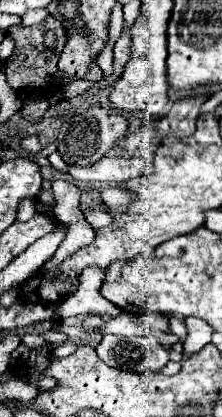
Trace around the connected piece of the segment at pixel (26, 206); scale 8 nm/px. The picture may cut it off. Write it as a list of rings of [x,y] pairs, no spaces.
[[[25,198],[21,201],[18,208],[17,221],[26,222],[34,216],[36,212],[34,205],[35,199],[36,198]]]

